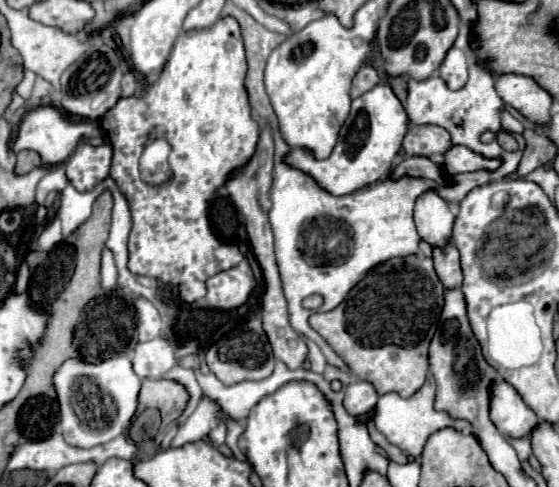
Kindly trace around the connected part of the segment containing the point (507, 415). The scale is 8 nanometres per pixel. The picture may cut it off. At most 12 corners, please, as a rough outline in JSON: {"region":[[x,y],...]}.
{"region":[[494,383],[490,419],[508,439],[540,419],[508,383]]}

